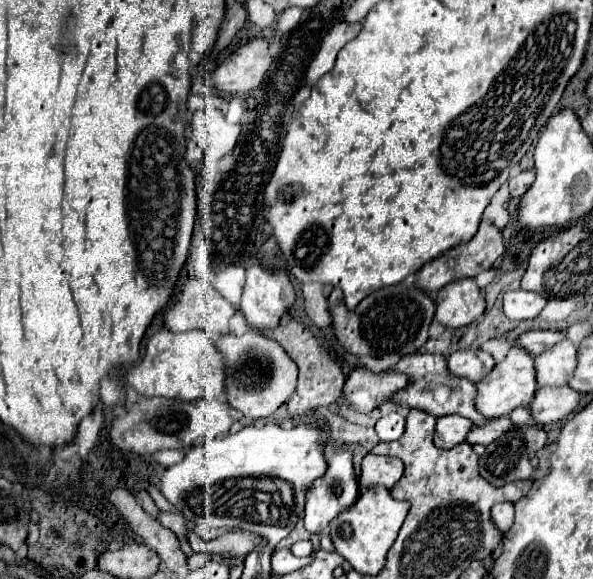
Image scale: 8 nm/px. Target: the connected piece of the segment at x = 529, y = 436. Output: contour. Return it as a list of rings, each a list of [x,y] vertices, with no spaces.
[[[514,425],[512,429],[508,429],[508,433],[498,437],[496,441],[492,441],[492,445],[486,445],[486,453],[480,455],[480,459],[478,459],[480,477],[484,477],[488,483],[492,483],[496,487],[502,487],[506,483],[512,483],[518,479],[532,479],[538,471],[536,451],[542,449],[546,445],[546,441],[548,441],[546,433],[542,429],[538,429],[536,425],[524,425],[524,427]]]

